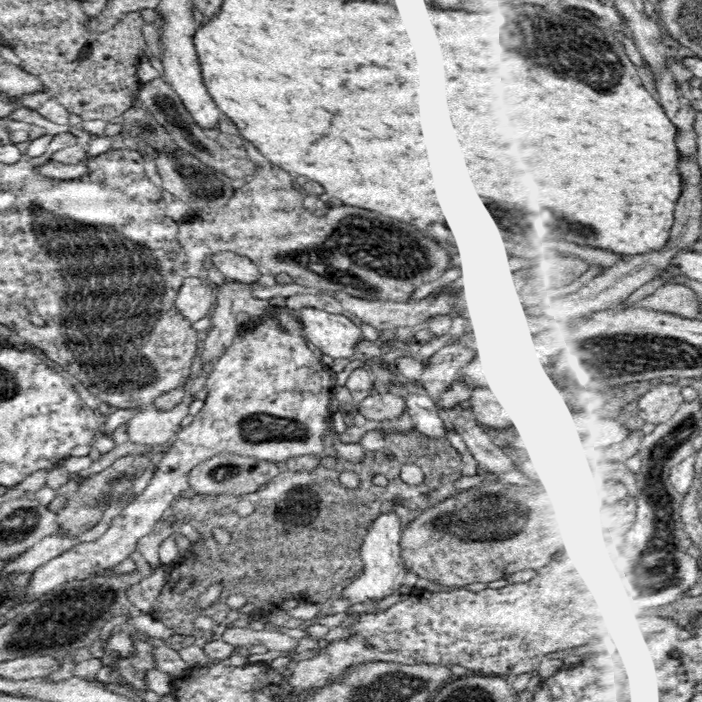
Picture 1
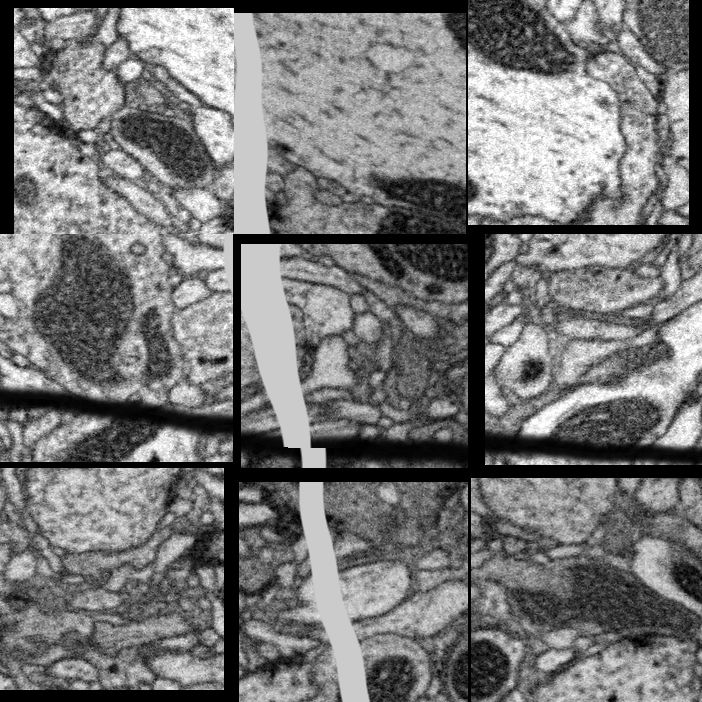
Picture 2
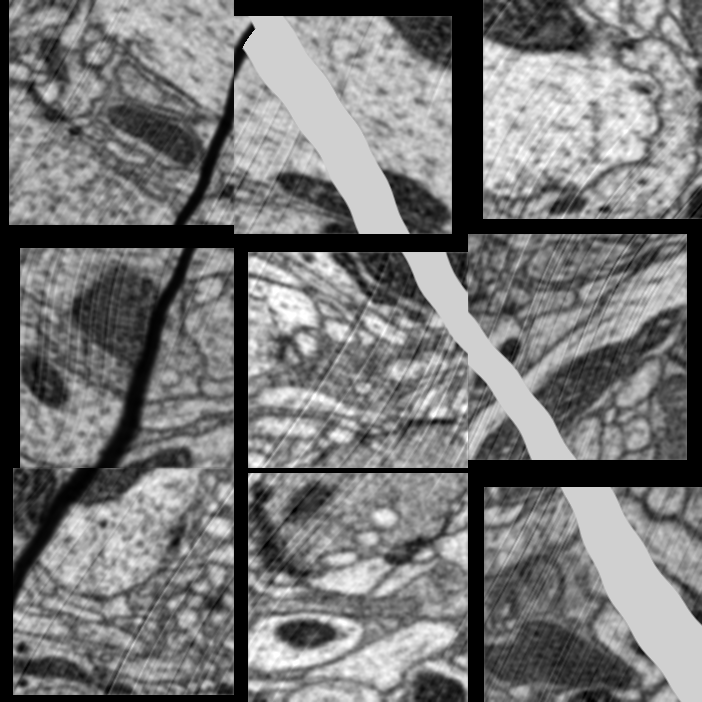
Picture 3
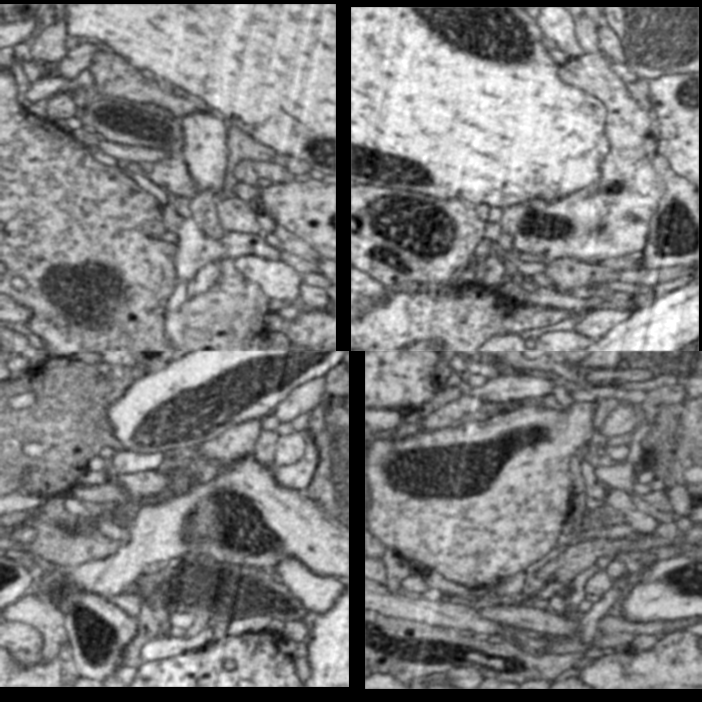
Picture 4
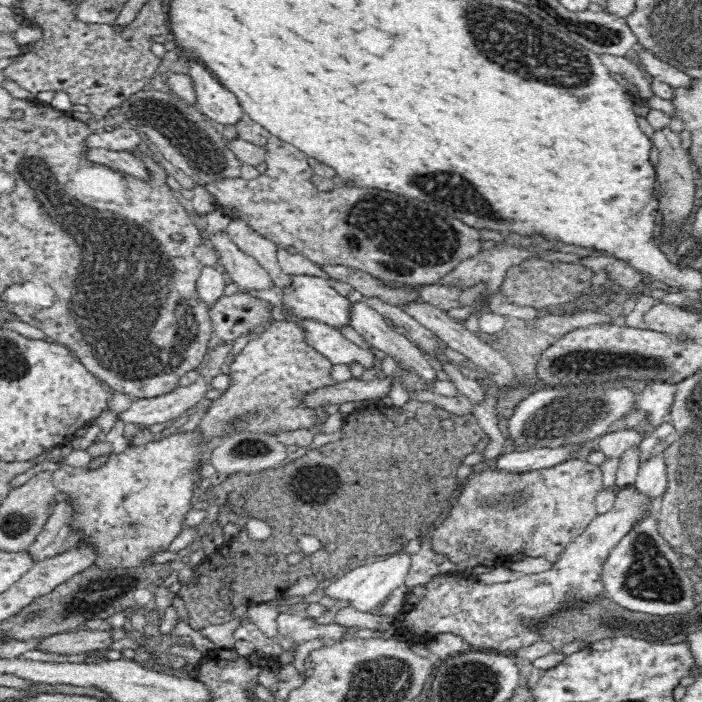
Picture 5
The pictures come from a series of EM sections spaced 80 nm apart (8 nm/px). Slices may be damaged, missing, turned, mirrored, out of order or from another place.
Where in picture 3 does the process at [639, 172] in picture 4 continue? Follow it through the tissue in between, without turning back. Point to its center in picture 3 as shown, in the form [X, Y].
[646, 191]

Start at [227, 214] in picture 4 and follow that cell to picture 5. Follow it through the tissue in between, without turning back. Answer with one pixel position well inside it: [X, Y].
[264, 251]

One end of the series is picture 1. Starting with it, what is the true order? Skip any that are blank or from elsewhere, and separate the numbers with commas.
1, 5, 2, 3, 4

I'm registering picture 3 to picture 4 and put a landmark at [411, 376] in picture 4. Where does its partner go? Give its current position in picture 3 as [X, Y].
[103, 429]

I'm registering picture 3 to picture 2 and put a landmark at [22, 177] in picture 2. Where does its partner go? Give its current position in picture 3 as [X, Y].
[18, 156]

